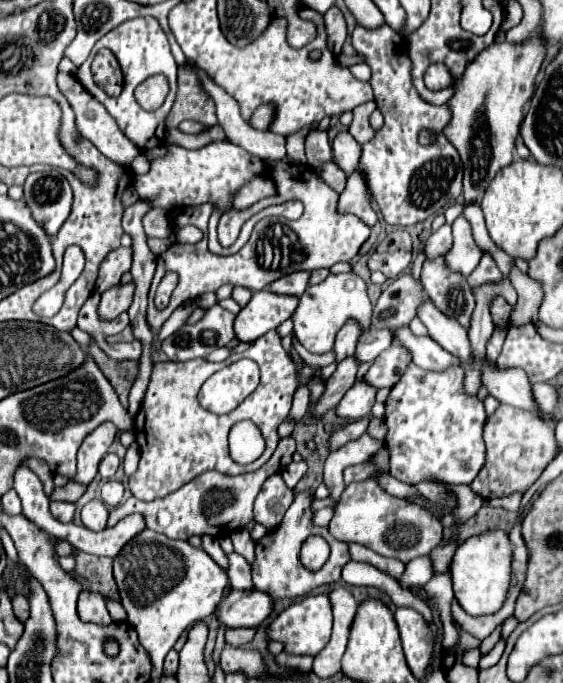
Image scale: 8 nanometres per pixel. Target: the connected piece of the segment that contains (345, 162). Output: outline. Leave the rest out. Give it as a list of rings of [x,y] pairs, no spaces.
[[[340,132],[334,142],[332,142],[332,152],[334,152],[334,162],[344,170],[346,176],[350,176],[360,162],[360,144],[350,136],[350,132]]]

